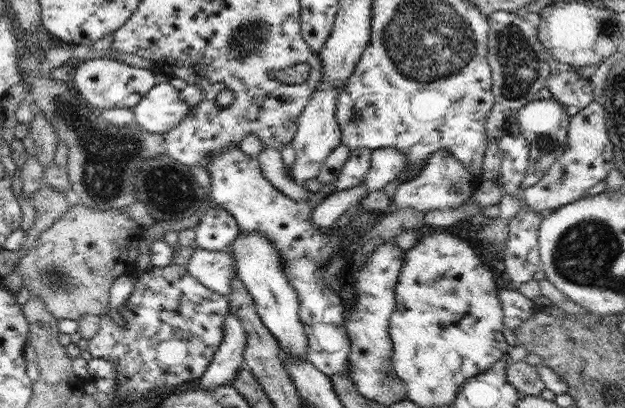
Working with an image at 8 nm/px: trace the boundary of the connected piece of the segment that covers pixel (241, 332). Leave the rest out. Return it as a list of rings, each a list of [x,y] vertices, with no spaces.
[[[229,311],[224,322],[223,342],[198,380],[199,386],[202,389],[214,389],[218,385],[232,384],[232,379],[238,375],[244,364],[246,344],[247,335],[241,319]]]

